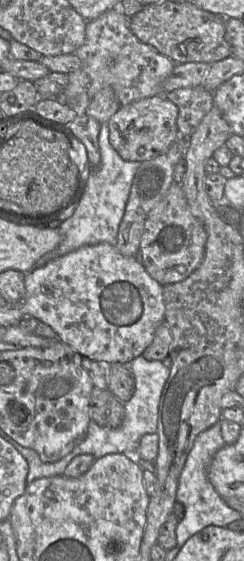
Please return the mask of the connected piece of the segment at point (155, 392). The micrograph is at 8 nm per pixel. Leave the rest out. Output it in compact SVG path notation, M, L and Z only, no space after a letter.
M141 355L132 360L128 368L134 377L135 390L131 399L124 403L125 414L122 424L117 428L109 429L100 427L90 420L85 438L68 454L69 458L80 452L90 454L95 459L110 454L124 454L132 461L138 462L136 452L140 439L145 434L157 433L159 402L170 369L161 361L148 361Z

